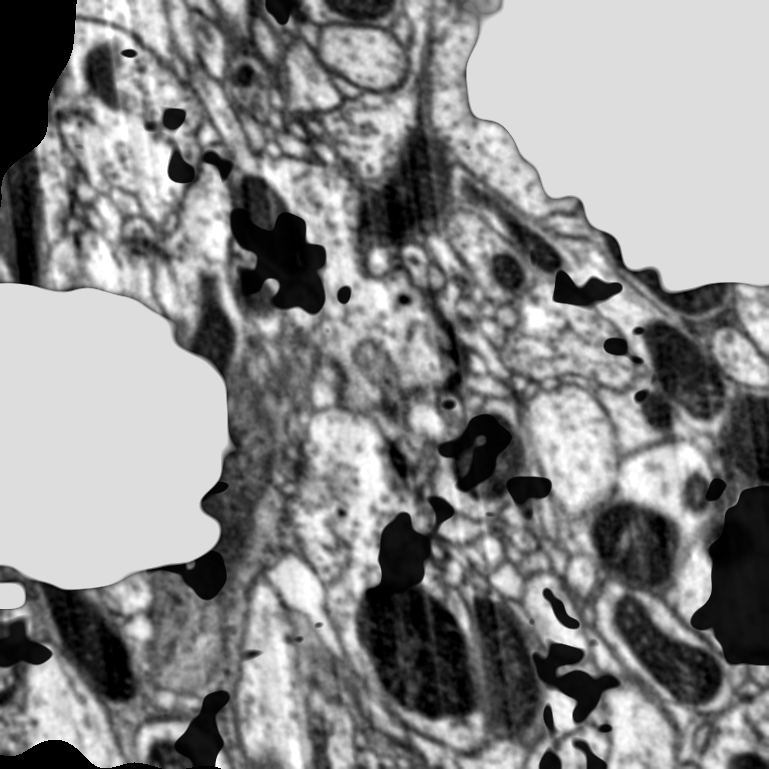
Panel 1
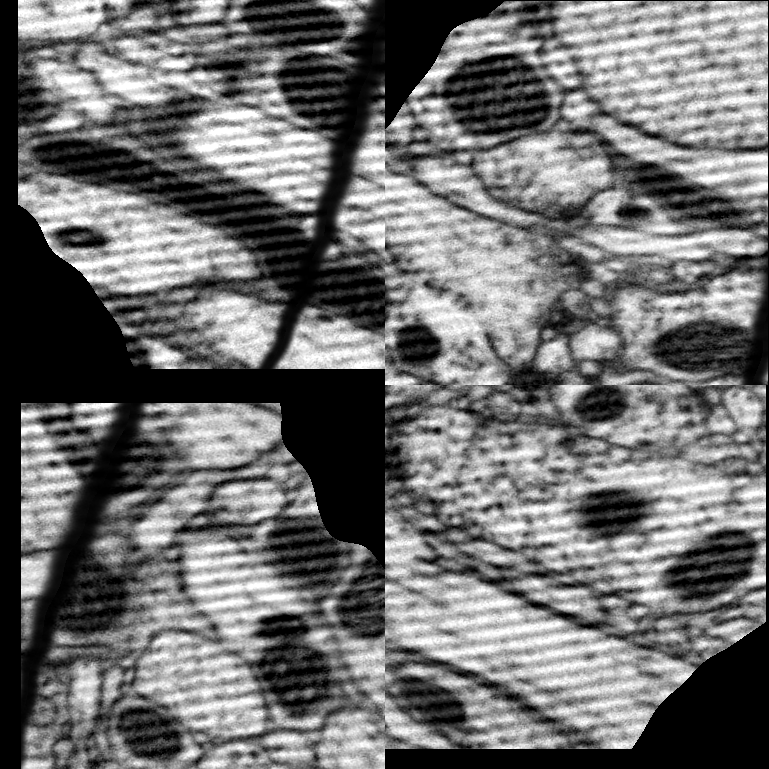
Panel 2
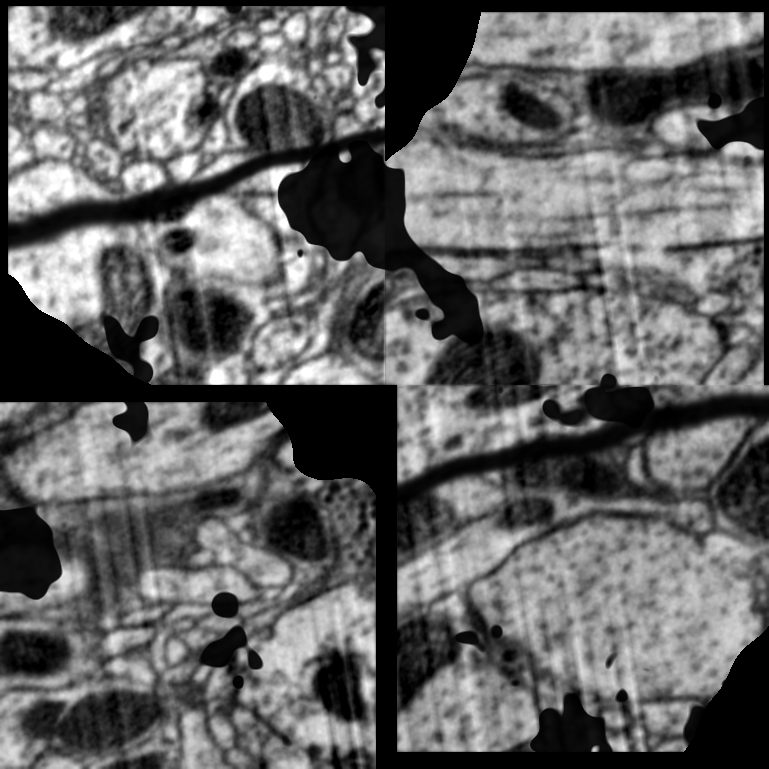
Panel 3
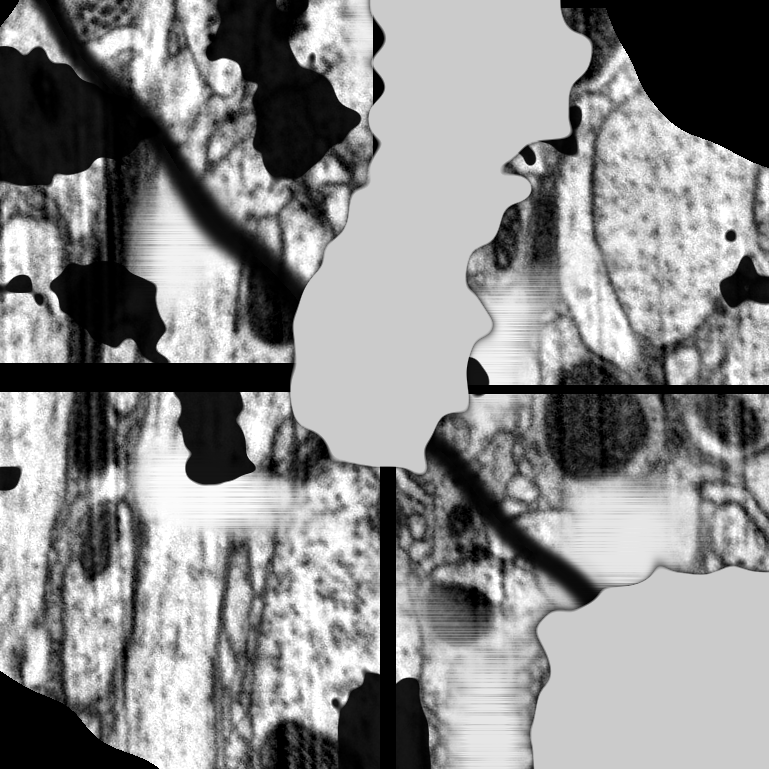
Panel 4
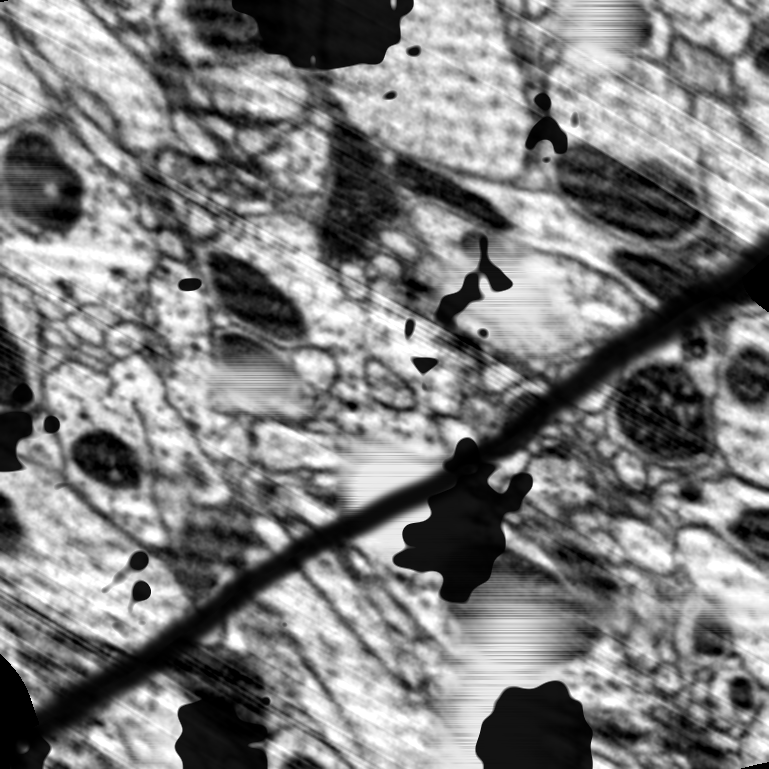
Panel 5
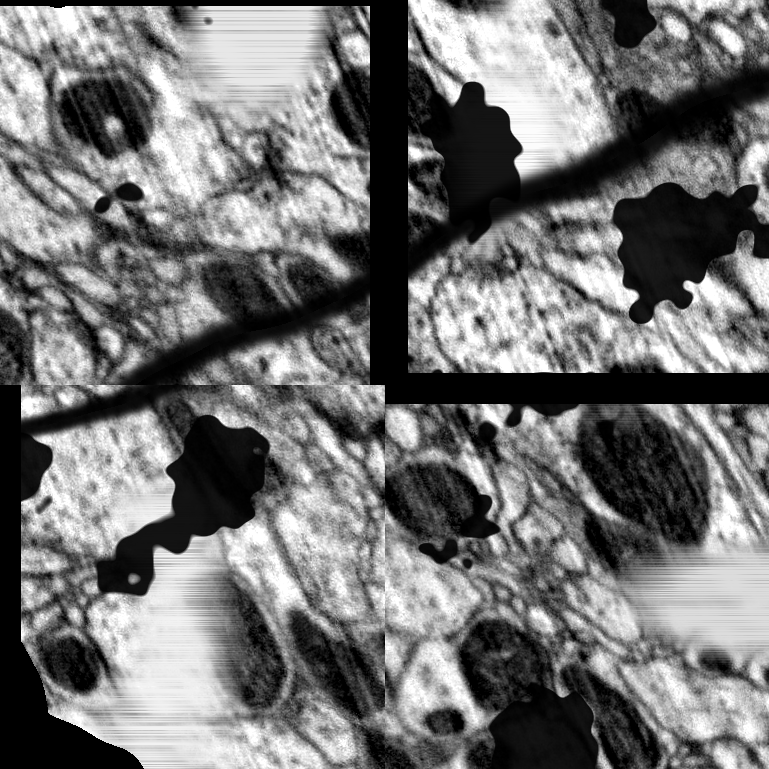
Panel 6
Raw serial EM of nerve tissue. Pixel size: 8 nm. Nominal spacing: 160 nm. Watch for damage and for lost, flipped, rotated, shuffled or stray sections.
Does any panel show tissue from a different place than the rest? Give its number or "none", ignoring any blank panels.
none

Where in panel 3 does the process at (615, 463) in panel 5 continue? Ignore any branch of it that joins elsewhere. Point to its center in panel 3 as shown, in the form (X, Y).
(141, 179)

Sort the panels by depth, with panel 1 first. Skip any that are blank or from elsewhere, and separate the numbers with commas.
1, 6, 5, 3, 2, 4

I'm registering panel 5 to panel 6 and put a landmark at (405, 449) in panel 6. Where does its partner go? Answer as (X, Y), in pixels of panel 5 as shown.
(476, 427)

